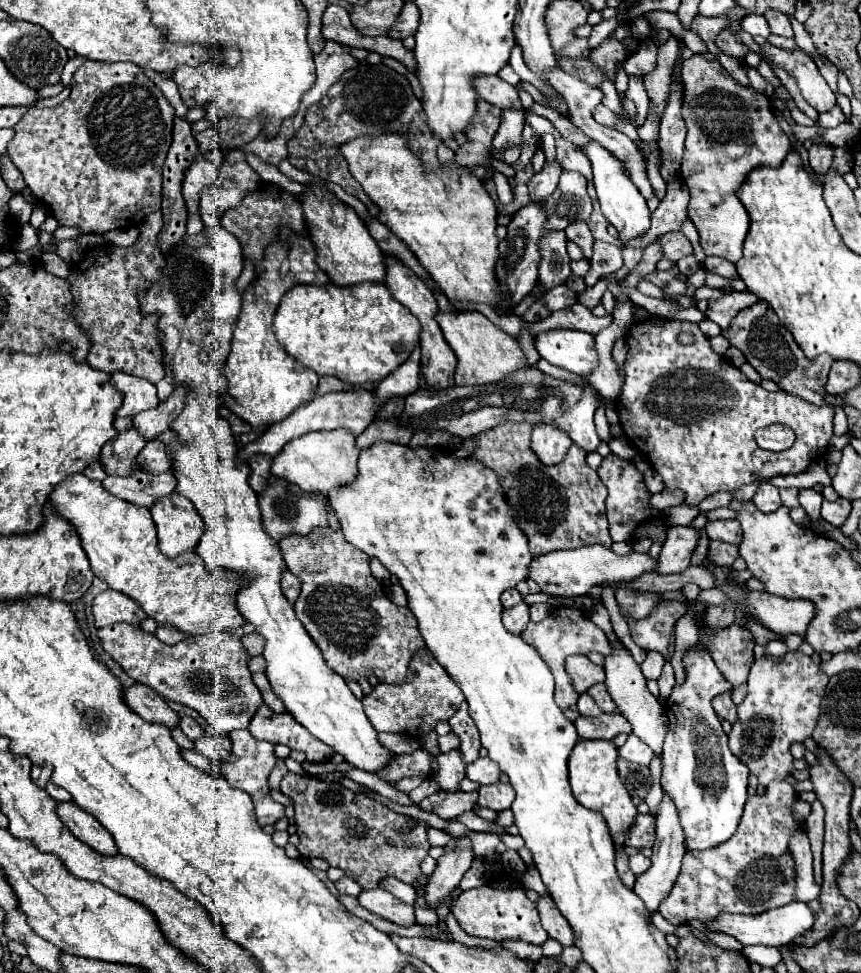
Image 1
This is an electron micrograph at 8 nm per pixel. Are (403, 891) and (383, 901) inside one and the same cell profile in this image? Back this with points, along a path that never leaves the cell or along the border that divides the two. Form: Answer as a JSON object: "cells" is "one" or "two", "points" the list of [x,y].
{"cells":"two","points":[[380,887],[399,898],[399,900],[414,905]]}

